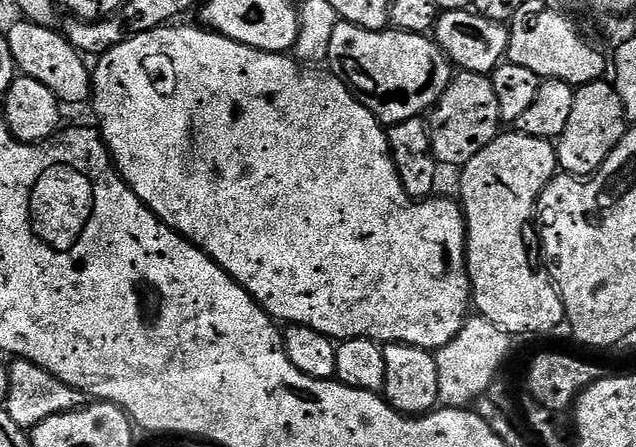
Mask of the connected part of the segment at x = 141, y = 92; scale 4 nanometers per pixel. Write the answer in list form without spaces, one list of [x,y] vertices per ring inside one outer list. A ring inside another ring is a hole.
[[[178,25],[145,31],[141,35],[137,35],[102,54],[96,60],[99,62],[93,65],[91,97],[93,102],[95,101],[95,117],[99,120],[97,128],[111,153],[111,160],[114,168],[118,169],[119,176],[126,181],[130,189],[143,200],[144,205],[159,220],[165,222],[170,229],[174,229],[176,233],[187,238],[191,244],[196,245],[207,256],[213,258],[276,322],[313,327],[313,331],[321,331],[321,335],[330,337],[336,342],[352,341],[358,337],[364,337],[370,341],[378,341],[389,345],[412,345],[413,347],[421,347],[432,351],[444,349],[463,330],[463,325],[469,320],[469,314],[473,309],[471,280],[467,274],[467,223],[463,219],[460,202],[455,199],[446,201],[445,198],[439,196],[434,199],[412,200],[404,193],[403,184],[399,178],[399,173],[395,170],[395,161],[391,157],[391,148],[387,142],[387,129],[351,94],[350,89],[338,77],[327,71],[318,73],[320,71],[318,68],[304,67],[290,56],[281,53],[263,53],[259,49],[245,47],[241,43],[233,43],[233,39],[229,39],[220,33],[213,33],[206,27],[194,29],[191,25]]]

